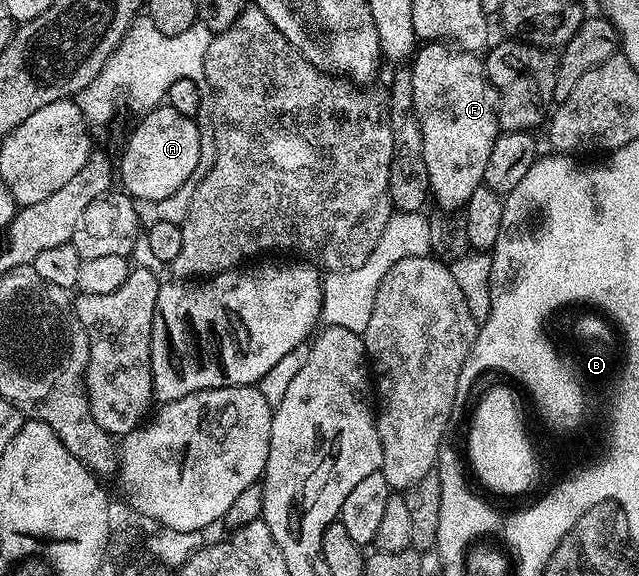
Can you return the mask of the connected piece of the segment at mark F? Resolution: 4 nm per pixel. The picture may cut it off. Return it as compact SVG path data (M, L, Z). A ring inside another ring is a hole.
M442 42L420 45L409 69L413 80L413 104L425 144L431 198L439 201L440 211L462 211L482 183L489 152L493 152L493 144L501 133L499 94L489 80L482 57Z

